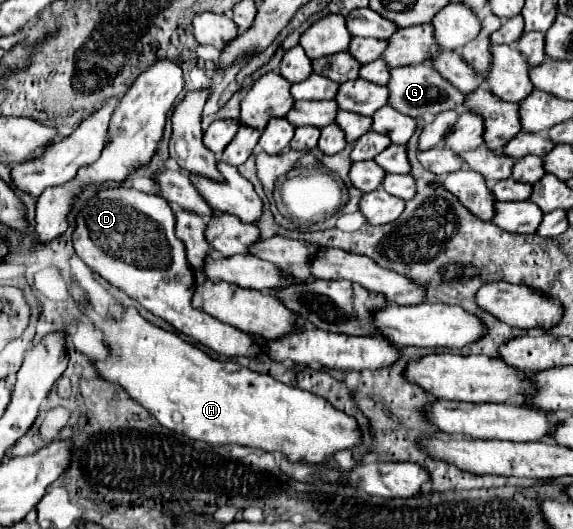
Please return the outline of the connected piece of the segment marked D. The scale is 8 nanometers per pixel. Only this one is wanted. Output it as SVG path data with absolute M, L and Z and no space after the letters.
M100 187L92 197L84 201L84 207L76 215L76 227L72 233L76 255L94 269L100 277L116 285L118 289L126 291L132 299L136 299L146 311L154 313L156 317L168 321L180 333L192 337L196 343L214 349L220 355L228 357L256 357L256 347L252 347L252 337L204 315L204 311L196 311L192 307L192 287L194 287L194 271L186 259L184 243L174 235L174 213L168 201L160 195L150 195L136 191L132 187Z

